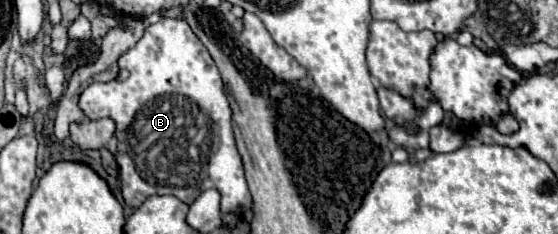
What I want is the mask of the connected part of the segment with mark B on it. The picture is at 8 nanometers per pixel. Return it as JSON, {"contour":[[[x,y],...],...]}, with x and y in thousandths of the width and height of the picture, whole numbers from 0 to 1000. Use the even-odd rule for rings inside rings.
{"contour":[[[305,73],[265,107],[254,167],[215,235],[211,286],[233,303],[226,346],[161,355],[147,389],[140,449],[154,500],[158,474],[183,474],[186,500],[197,500],[208,526],[208,697],[215,722],[222,868],[229,885],[251,885],[272,833],[308,833],[333,876],[344,876],[369,808],[387,808],[401,859],[401,910],[419,910],[430,927],[437,893],[452,876],[452,833],[444,816],[434,679],[419,603],[416,466],[387,269],[362,175],[344,141],[341,107],[330,81]]]}

